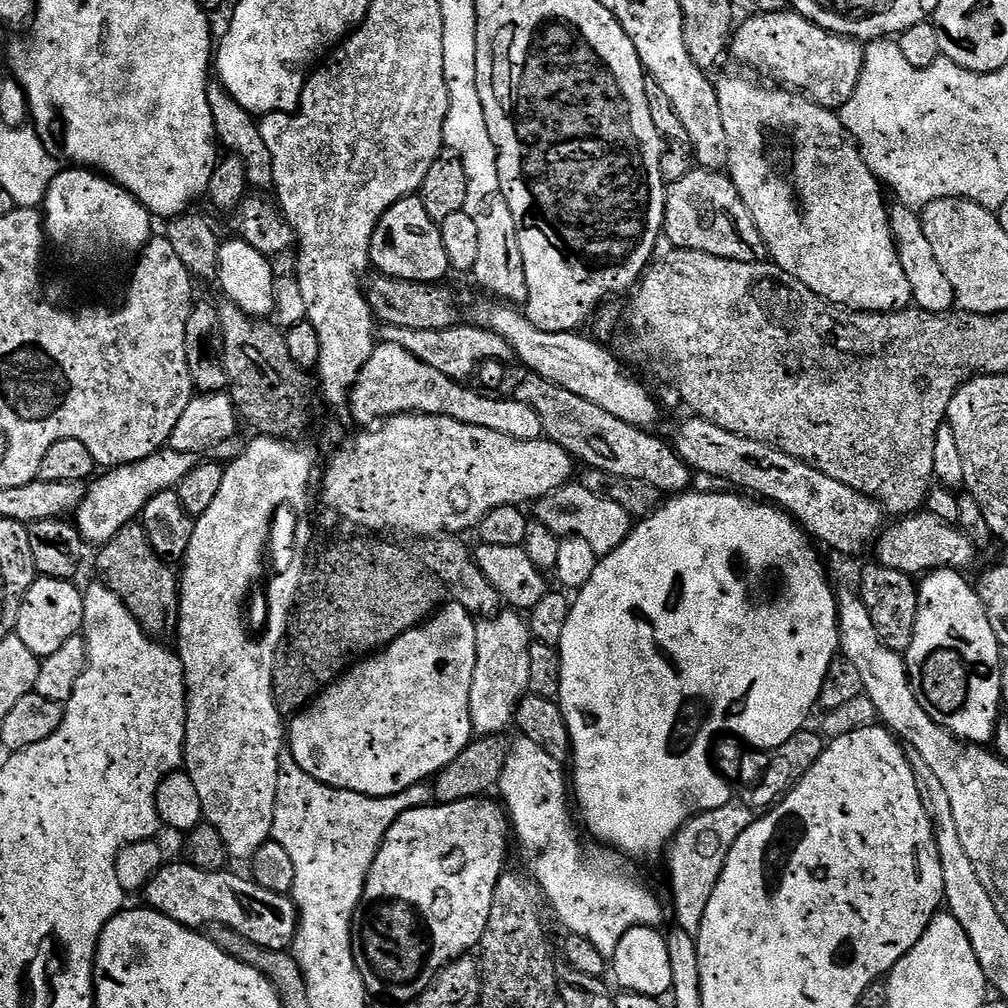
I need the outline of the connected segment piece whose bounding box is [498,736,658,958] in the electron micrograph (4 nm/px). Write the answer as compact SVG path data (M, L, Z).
M525 736L516 738L513 744L511 742L507 745L505 768L501 772L498 783L501 796L499 799L506 809L515 843L516 840L520 843L520 848L528 859L528 868L532 871L533 878L540 883L540 888L544 891L553 914L560 919L561 926L565 928L563 931L573 936L586 938L605 958L608 958L618 946L622 934L626 934L626 930L657 927L656 896L646 885L636 881L635 874L624 865L625 857L615 848L607 847L599 842L583 844L580 841L581 829L570 807L570 784L566 779L565 769L563 772L560 768L563 768L561 761L550 758L546 750L538 750L538 746L530 742L530 738Z

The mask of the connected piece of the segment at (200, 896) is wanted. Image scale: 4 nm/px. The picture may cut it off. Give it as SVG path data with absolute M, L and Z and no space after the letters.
M181 862L181 864L165 863L154 876L150 878L148 885L142 890L147 907L160 912L166 918L178 922L182 926L193 930L203 930L208 923L222 923L230 930L237 931L243 938L270 951L285 951L291 949L292 941L296 936L298 913L291 895L274 890L266 890L258 886L247 875L235 876L231 870L223 872L207 872L196 868L193 864Z

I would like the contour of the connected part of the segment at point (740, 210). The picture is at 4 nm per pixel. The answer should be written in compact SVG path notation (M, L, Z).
M693 170L682 182L667 185L664 198L663 235L673 249L689 248L734 262L759 264L765 259L764 239L754 226L750 210L742 202L732 177L723 171Z

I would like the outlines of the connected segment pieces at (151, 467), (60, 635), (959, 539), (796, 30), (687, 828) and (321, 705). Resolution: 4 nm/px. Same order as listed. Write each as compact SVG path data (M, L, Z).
M165 447L153 456L147 456L145 460L107 469L100 474L104 476L97 475L87 485L84 500L74 512L77 531L89 545L103 546L118 530L133 523L143 513L144 507L150 502L150 498L154 498L154 494L175 489L176 483L188 474L197 462L197 453L175 452L173 448Z
M40 576L26 590L16 609L14 617L14 635L26 642L26 650L30 650L37 658L54 654L62 642L77 635L84 626L84 594L75 588L72 580L59 580L49 576Z
M927 510L911 513L892 523L889 523L874 541L875 563L890 570L898 570L902 574L916 578L921 574L935 572L937 568L968 570L978 557L977 548L956 524L947 524Z
M794 10L770 14L758 12L741 20L744 21L741 24L739 21L738 27L730 37L730 52L733 52L746 67L769 76L772 79L769 81L777 85L791 86L799 90L809 100L821 104L824 108L839 110L854 94L864 65L864 48L857 41L849 40L846 36L835 36L832 32L827 32L825 28L817 26L812 20L799 16Z
M729 802L726 806L693 815L667 845L668 872L672 875L672 896L680 908L703 909L720 871L728 850L736 839L752 825L754 812L751 807Z
M448 602L423 624L411 628L408 632L400 632L397 640L396 637L389 639L383 648L353 664L347 672L323 689L315 700L301 708L287 721L286 748L289 753L292 751L291 763L296 764L310 778L314 778L326 786L350 790L354 794L363 796L402 794L410 786L424 784L429 778L435 777L444 767L448 766L450 762L454 762L462 754L472 736L471 724L468 721L468 698L472 685L472 671L476 661L476 626L477 621L469 616L468 611L462 605Z

